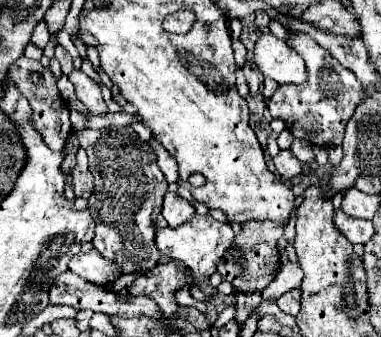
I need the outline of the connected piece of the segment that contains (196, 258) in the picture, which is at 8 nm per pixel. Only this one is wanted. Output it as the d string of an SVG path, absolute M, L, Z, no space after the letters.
M194 214L188 222L184 222L178 228L166 226L162 230L156 230L156 236L154 236L158 250L178 260L180 264L184 264L192 272L196 286L206 282L212 276L212 272L216 272L216 262L232 246L232 240L234 240L234 232L228 224L222 224L212 216L200 216L200 214Z

